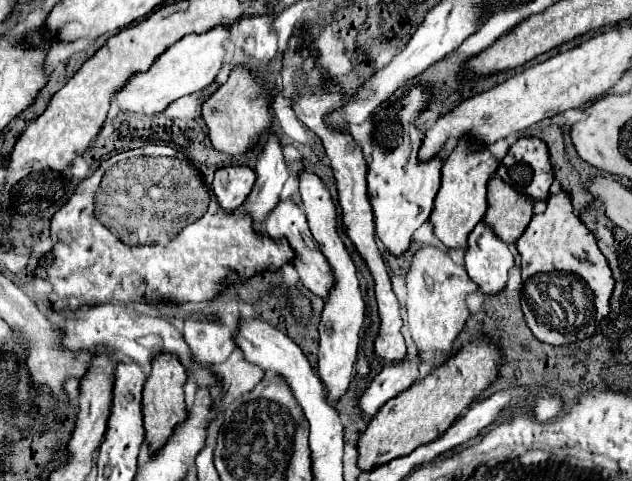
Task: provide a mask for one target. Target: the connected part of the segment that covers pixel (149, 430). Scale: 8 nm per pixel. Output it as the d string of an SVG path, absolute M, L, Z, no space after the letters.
M160 353L152 359L152 371L144 383L144 399L142 399L142 413L144 413L144 429L146 441L150 443L150 455L162 449L168 437L174 433L174 427L186 421L186 403L184 403L184 383L188 379L186 367L180 359L172 353Z

